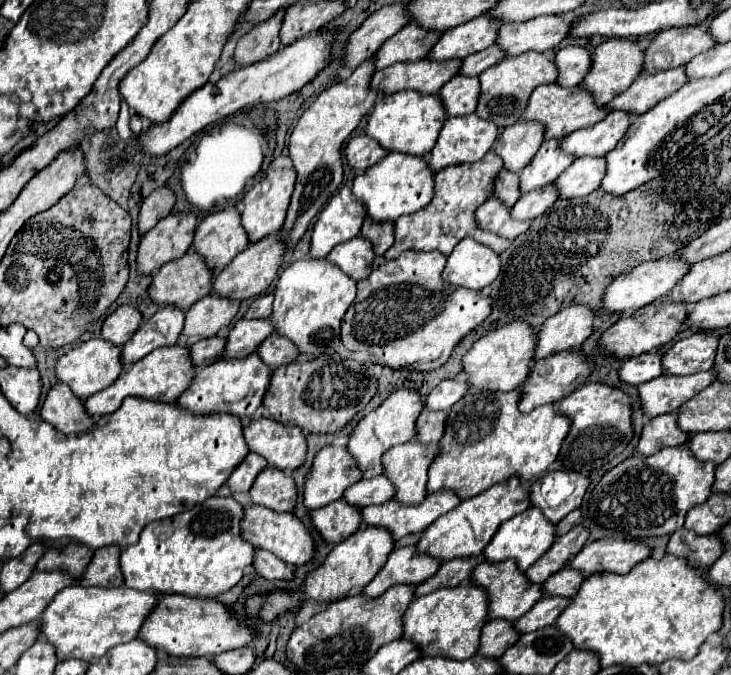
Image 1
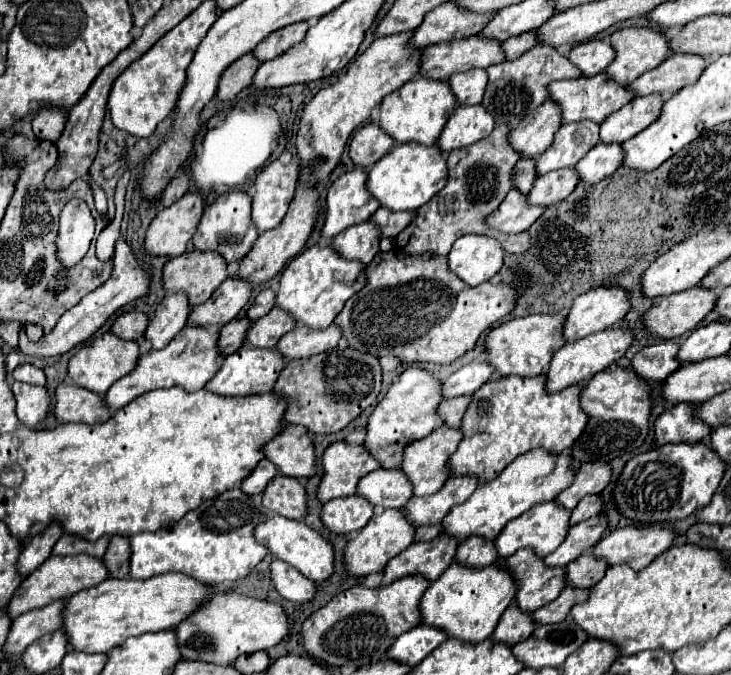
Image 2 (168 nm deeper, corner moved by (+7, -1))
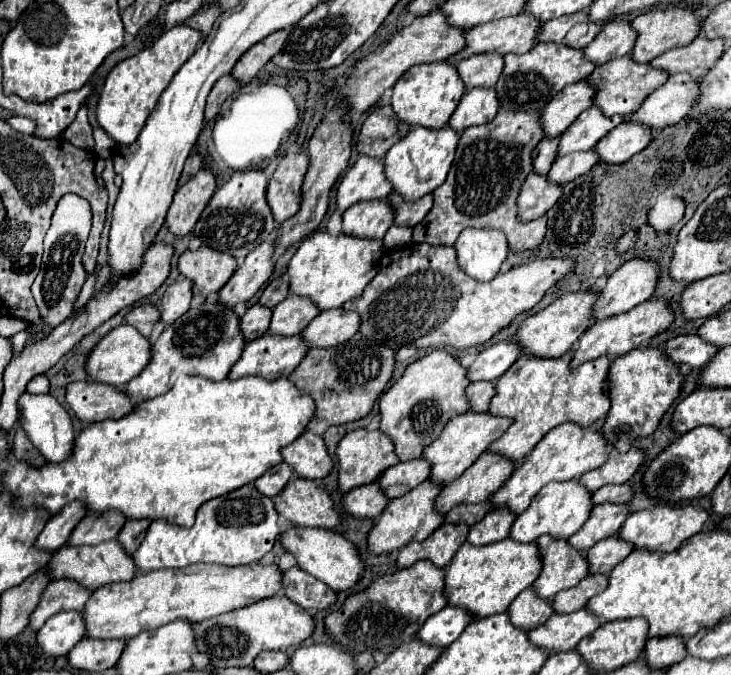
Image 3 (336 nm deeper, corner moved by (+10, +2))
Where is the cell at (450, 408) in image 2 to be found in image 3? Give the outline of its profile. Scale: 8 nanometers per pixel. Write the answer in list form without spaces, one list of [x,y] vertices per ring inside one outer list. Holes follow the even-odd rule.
[[[472,382],[468,386],[468,402],[472,404],[470,412],[486,412],[490,398],[494,396],[494,382]]]

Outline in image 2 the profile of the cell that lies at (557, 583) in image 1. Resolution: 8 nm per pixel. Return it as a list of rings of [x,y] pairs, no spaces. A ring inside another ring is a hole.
[[[585,551],[579,559],[567,565],[567,583],[575,587],[591,589],[603,579],[607,567],[609,565],[605,559],[597,559],[591,551]]]

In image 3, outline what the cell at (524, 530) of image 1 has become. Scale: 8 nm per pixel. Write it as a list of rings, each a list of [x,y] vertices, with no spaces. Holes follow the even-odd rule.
[[[568,480],[566,484],[552,482],[546,484],[534,498],[532,504],[528,506],[526,512],[522,512],[512,528],[510,528],[510,538],[516,542],[534,542],[542,534],[550,534],[552,538],[568,538],[572,536],[588,518],[592,508],[590,502],[590,492],[578,484],[578,480]]]

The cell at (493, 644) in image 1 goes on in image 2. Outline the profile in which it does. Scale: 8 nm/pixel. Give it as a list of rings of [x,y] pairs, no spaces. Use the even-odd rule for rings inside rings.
[[[511,603],[511,607],[507,607],[507,611],[503,613],[503,619],[499,621],[493,637],[507,643],[509,647],[513,647],[515,643],[527,639],[535,629],[535,621],[531,613],[523,613],[517,603]]]

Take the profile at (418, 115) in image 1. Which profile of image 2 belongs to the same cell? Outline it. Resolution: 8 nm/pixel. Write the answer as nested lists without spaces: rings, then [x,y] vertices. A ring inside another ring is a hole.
[[[415,77],[383,99],[379,125],[385,129],[385,133],[397,139],[397,143],[417,141],[423,145],[433,145],[437,143],[447,119],[455,111],[455,105],[457,105],[457,99],[449,87],[449,81]]]

